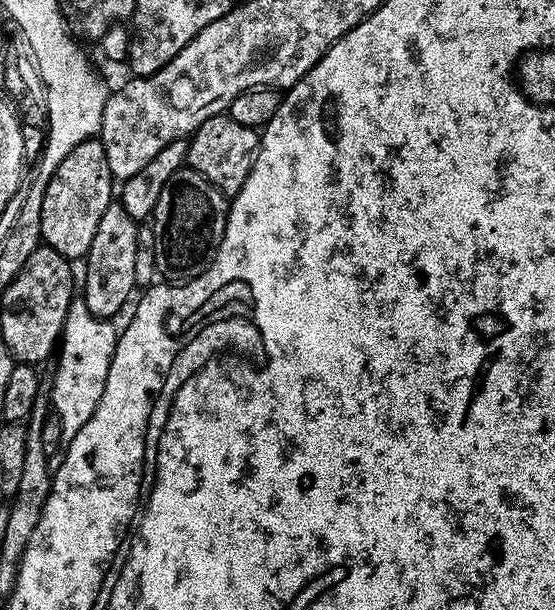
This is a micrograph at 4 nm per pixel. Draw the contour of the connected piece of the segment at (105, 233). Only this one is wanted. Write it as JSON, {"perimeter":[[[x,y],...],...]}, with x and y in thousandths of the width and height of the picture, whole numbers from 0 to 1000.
{"perimeter":[[[213,331],[200,333],[189,351],[182,351],[175,384],[168,384],[168,403],[160,403],[153,421],[157,448],[146,452],[146,487],[168,516],[207,521],[227,502],[236,477],[245,477],[241,436],[249,374],[250,367],[240,357],[232,357],[232,351],[225,351],[220,334]]]}

